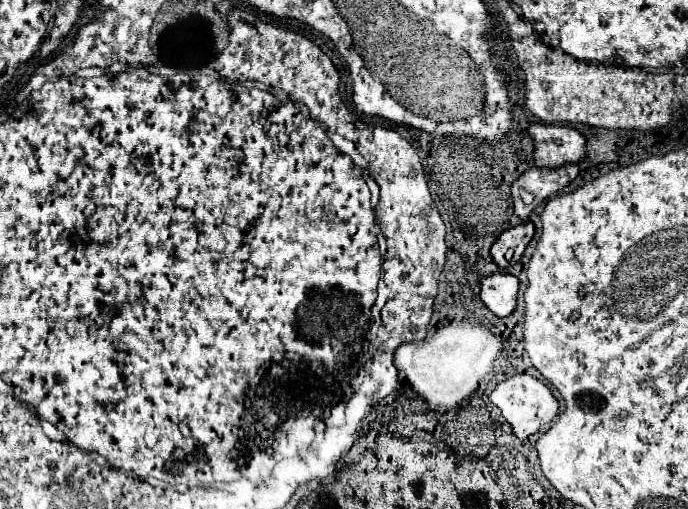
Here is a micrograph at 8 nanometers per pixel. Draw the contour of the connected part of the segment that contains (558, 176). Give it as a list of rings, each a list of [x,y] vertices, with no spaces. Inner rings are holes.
[[[538,167],[526,171],[516,183],[512,185],[512,199],[514,199],[514,213],[526,221],[528,215],[548,197],[562,191],[568,183],[572,183],[578,175],[578,167],[560,167],[558,171],[540,171]],[[520,191],[530,191],[534,195],[532,205],[524,205],[520,199]]]

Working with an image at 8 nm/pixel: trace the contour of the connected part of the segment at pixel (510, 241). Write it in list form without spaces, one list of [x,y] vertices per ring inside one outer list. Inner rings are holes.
[[[526,221],[526,223],[518,225],[518,227],[512,227],[512,229],[504,231],[504,233],[500,235],[500,239],[492,245],[490,255],[492,255],[492,259],[496,261],[496,265],[498,265],[500,269],[506,269],[506,267],[510,267],[510,263],[506,263],[504,253],[506,253],[508,249],[514,249],[514,251],[516,251],[514,259],[520,259],[532,237],[534,237],[534,225],[532,225],[530,221]]]

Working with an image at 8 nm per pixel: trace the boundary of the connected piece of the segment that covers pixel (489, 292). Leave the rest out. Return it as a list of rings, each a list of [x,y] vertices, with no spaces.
[[[494,273],[482,277],[482,301],[496,317],[508,317],[516,309],[516,293],[518,293],[518,279],[510,273]]]

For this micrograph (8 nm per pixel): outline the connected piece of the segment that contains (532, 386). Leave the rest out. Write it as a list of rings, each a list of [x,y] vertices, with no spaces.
[[[520,373],[520,375],[514,375],[514,377],[502,381],[490,393],[490,401],[500,409],[502,417],[510,423],[512,433],[518,439],[528,439],[530,435],[542,431],[558,415],[558,401],[550,393],[550,389],[542,381],[538,381],[536,377],[530,377],[526,373]]]

